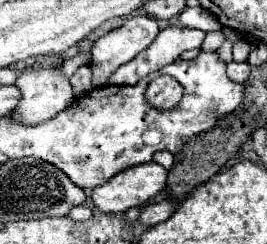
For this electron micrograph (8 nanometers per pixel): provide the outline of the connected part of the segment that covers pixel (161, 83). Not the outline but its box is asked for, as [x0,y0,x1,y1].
[144,76,184,110]

